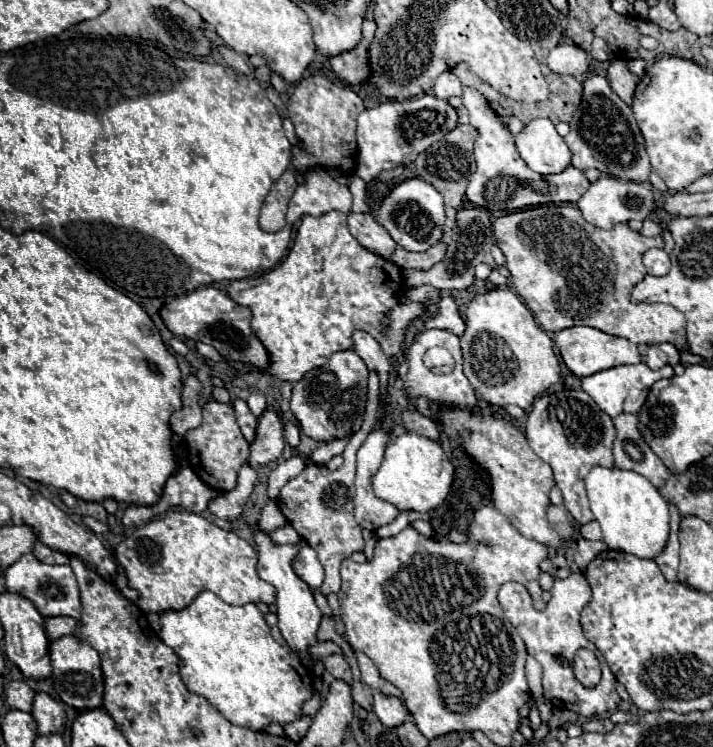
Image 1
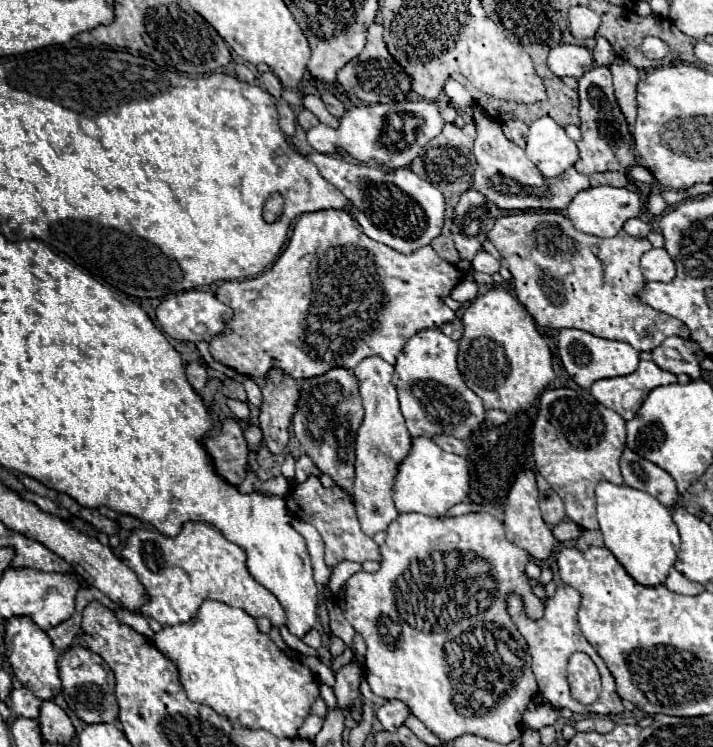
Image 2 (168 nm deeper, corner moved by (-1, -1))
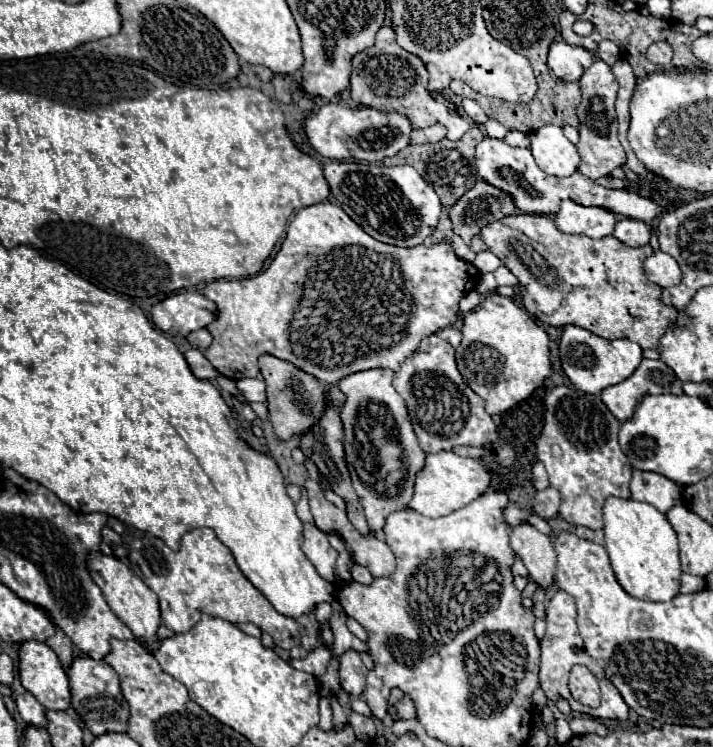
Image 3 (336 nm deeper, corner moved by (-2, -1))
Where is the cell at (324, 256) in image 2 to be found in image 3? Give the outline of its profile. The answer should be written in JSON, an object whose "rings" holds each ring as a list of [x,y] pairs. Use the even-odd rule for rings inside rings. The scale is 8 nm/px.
{"rings":[[[325,200],[325,202],[319,202],[319,204],[313,204],[313,206],[307,206],[307,208],[301,208],[295,218],[291,220],[289,228],[287,228],[287,236],[277,252],[277,256],[273,258],[271,266],[257,274],[257,276],[251,276],[251,278],[241,278],[241,280],[215,280],[215,282],[209,282],[203,290],[203,296],[209,298],[211,302],[215,302],[217,306],[217,318],[207,326],[207,330],[211,332],[213,336],[213,342],[211,346],[205,350],[205,356],[207,360],[215,366],[215,370],[225,376],[225,378],[231,378],[231,380],[241,380],[241,378],[255,378],[257,376],[257,358],[261,354],[273,354],[277,358],[283,358],[291,364],[295,364],[297,368],[305,370],[307,374],[313,374],[317,380],[321,380],[323,384],[327,386],[335,386],[341,378],[349,376],[349,374],[355,374],[355,372],[361,372],[361,370],[371,370],[371,368],[391,368],[393,372],[399,370],[401,362],[405,358],[409,358],[419,342],[431,334],[435,334],[437,330],[445,328],[445,326],[453,326],[455,320],[457,320],[457,314],[459,314],[459,300],[461,296],[465,296],[469,290],[473,290],[479,282],[479,270],[461,260],[453,246],[449,242],[437,242],[433,246],[425,246],[425,244],[419,244],[419,246],[413,246],[413,248],[399,248],[399,246],[389,246],[389,244],[383,244],[383,242],[377,242],[375,238],[371,238],[369,234],[363,232],[361,226],[357,226],[337,204]]]}

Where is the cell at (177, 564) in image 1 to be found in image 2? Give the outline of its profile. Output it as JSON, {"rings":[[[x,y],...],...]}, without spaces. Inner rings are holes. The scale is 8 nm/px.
{"rings":[[[190,520],[174,538],[160,534],[158,530],[138,528],[126,540],[122,558],[126,558],[126,566],[136,572],[148,598],[138,612],[142,616],[152,616],[162,626],[188,622],[206,598],[242,608],[254,618],[268,616],[274,626],[286,624],[286,614],[278,598],[248,572],[246,552],[206,522]]]}

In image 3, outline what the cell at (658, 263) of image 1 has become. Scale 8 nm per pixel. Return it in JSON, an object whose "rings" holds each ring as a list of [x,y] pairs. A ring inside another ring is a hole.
{"rings":[[[661,250],[651,254],[645,260],[643,268],[645,268],[645,276],[653,284],[657,284],[661,288],[669,288],[669,286],[675,286],[675,284],[681,282],[681,268],[679,268],[679,264],[669,254],[665,254]]]}

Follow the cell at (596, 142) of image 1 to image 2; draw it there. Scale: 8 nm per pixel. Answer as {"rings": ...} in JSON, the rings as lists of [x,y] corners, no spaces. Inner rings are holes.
{"rings":[[[596,66],[594,70],[588,70],[578,80],[578,92],[580,92],[582,140],[578,142],[580,158],[574,164],[574,168],[586,176],[594,174],[594,172],[606,172],[606,170],[616,170],[616,172],[628,174],[630,168],[634,168],[638,164],[638,156],[632,154],[630,126],[614,98],[610,70],[606,66]]]}

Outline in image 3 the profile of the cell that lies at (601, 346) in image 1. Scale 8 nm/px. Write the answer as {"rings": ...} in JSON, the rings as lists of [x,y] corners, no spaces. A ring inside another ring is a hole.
{"rings":[[[565,326],[559,344],[559,356],[571,384],[585,394],[601,394],[607,386],[623,382],[635,372],[635,368],[643,358],[641,346],[637,342],[631,342],[627,338],[605,340],[579,326]]]}

